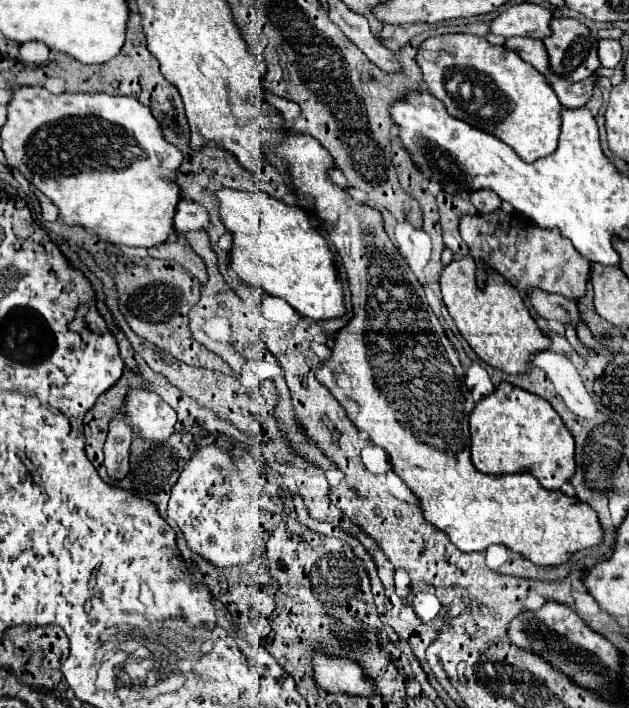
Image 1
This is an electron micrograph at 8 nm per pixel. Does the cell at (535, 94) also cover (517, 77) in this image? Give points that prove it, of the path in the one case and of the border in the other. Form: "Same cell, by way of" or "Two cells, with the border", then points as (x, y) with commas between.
Same cell, by way of (523, 89)

